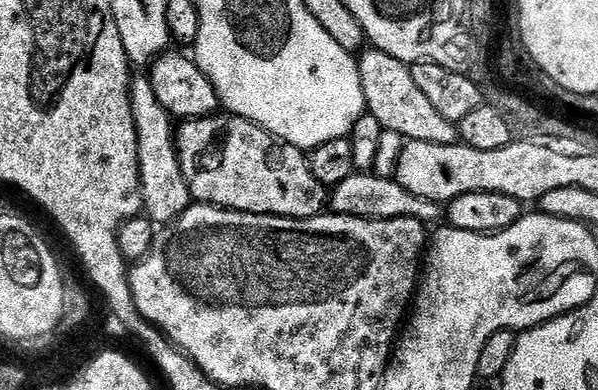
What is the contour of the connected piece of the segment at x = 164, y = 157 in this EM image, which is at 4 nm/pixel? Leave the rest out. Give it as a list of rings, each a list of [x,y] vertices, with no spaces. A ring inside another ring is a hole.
[[[133,78],[130,90],[134,129],[138,133],[138,169],[144,202],[143,214],[151,219],[153,224],[171,225],[194,202],[176,152],[174,120],[166,113],[166,109],[162,109],[162,105],[158,105],[158,97],[154,97],[154,89],[149,79]]]

